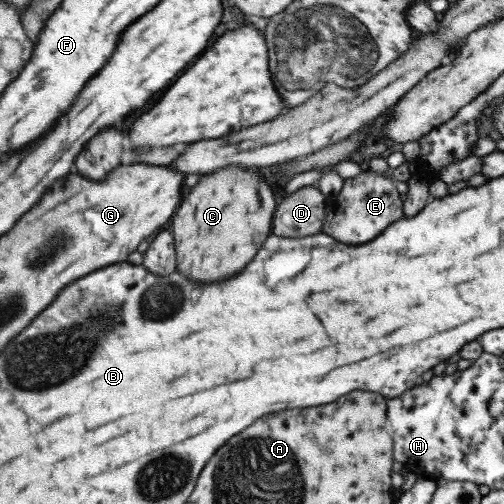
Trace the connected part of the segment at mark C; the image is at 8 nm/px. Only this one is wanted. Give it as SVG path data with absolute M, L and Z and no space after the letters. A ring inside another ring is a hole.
M228 164L201 175L171 218L174 270L198 282L225 280L241 272L269 234L276 208L270 186L249 166Z

